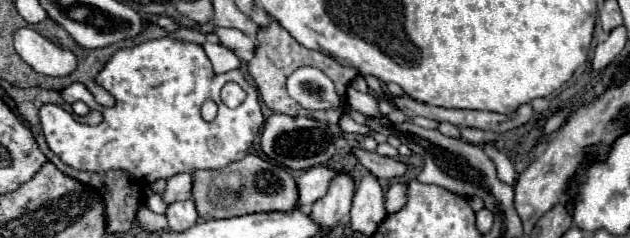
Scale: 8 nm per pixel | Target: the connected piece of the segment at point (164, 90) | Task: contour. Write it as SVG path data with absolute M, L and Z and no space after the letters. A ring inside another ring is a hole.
M173 36L119 50L97 74L95 82L115 98L115 106L107 108L97 104L87 86L79 82L67 86L61 96L67 104L81 100L89 108L99 110L103 114L99 126L79 124L69 112L53 104L39 110L49 148L71 168L95 172L127 170L145 182L159 178L169 180L177 172L217 170L241 160L263 124L257 88L247 82L239 68L215 74L203 46L181 42ZM227 82L239 84L247 94L237 108L229 108L221 102L219 92ZM207 98L219 106L213 122L205 122L199 112Z

